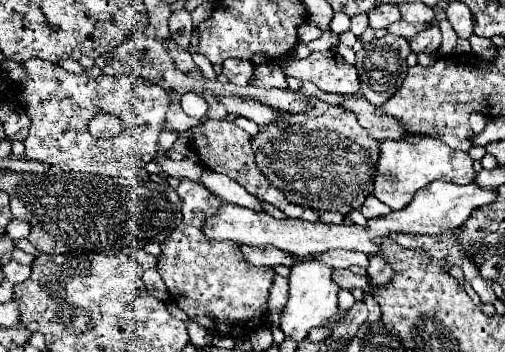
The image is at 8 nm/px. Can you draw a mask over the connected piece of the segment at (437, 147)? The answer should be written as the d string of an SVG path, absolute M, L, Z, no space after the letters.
M404 134L400 140L382 140L378 174L374 180L374 196L388 204L392 210L402 210L410 204L414 192L424 188L432 180L446 180L452 184L470 184L474 178L472 158L468 152L452 150L450 146L438 142L434 136L426 134Z

